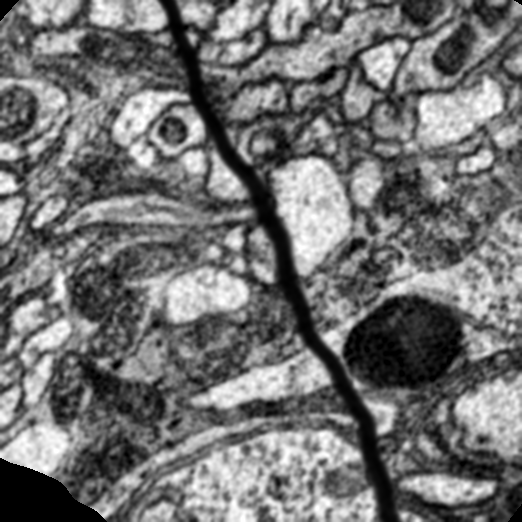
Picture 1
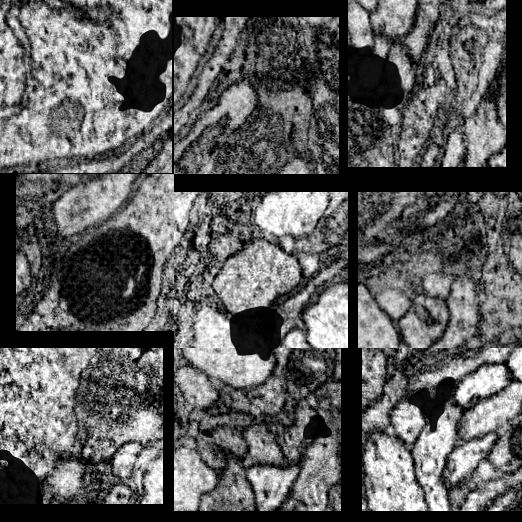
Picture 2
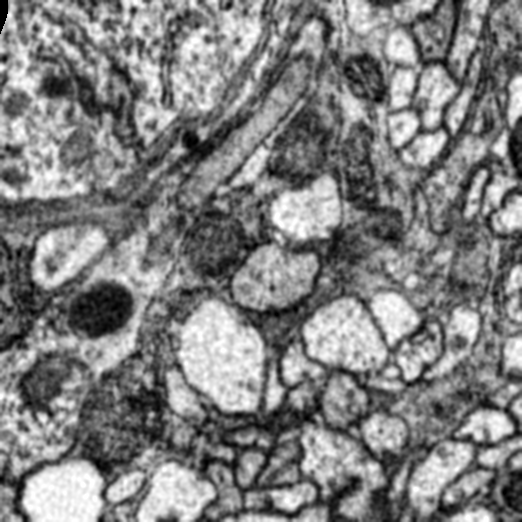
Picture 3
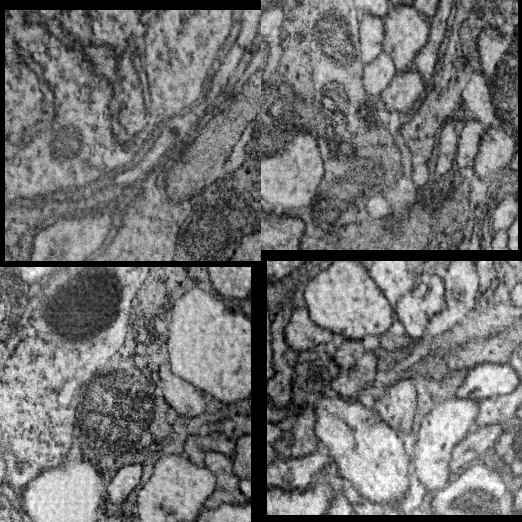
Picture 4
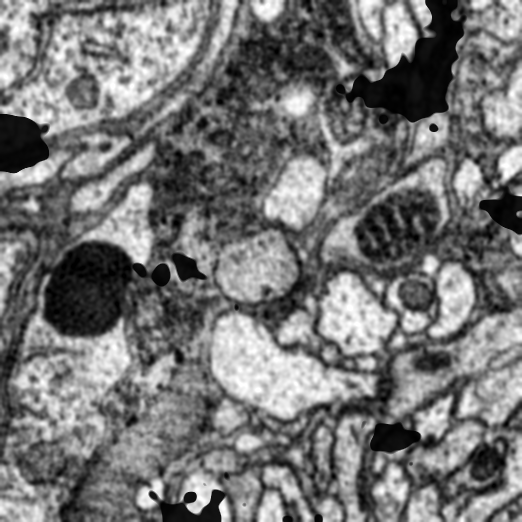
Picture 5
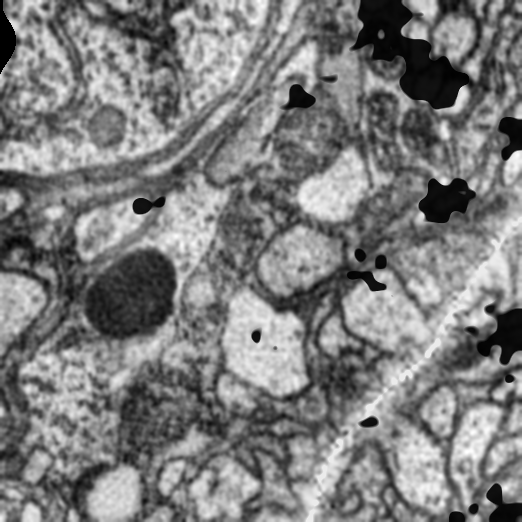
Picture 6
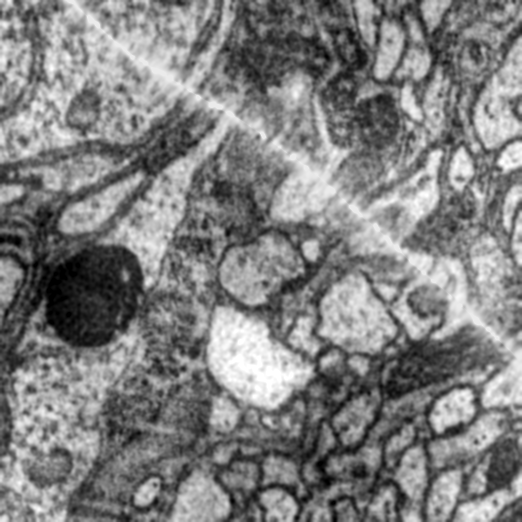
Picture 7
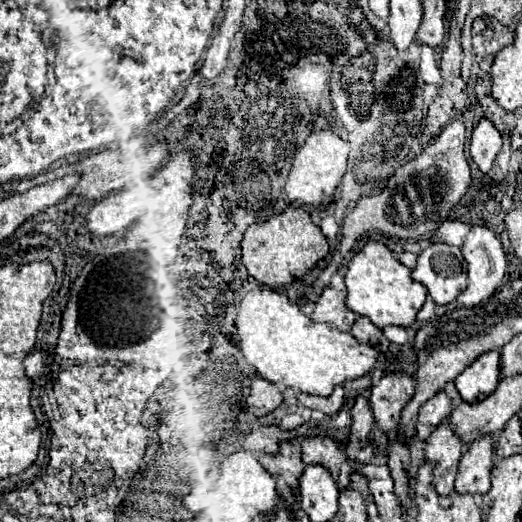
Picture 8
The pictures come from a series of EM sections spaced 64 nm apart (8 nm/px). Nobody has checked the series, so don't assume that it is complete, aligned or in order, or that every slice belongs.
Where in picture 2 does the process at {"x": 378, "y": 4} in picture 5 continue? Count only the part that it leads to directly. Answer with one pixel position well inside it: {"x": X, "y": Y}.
{"x": 360, "y": 29}

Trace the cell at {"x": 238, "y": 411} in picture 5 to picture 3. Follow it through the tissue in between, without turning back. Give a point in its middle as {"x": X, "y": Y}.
{"x": 184, "y": 402}

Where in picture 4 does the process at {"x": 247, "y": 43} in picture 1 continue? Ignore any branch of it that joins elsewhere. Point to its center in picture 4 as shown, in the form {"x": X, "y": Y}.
{"x": 397, "y": 408}

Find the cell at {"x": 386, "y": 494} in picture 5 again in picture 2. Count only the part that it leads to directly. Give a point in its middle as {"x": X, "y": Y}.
{"x": 439, "y": 439}

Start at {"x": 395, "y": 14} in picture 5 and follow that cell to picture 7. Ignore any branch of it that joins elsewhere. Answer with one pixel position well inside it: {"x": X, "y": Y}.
{"x": 392, "y": 44}

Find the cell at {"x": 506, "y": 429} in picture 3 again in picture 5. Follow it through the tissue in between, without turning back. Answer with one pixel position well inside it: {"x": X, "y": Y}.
{"x": 431, "y": 423}

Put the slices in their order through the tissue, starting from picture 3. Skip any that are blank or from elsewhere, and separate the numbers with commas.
3, 4, 6, 2, 1, 7, 8, 5

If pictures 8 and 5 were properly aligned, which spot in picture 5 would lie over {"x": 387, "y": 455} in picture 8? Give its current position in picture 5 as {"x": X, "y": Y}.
{"x": 343, "y": 481}

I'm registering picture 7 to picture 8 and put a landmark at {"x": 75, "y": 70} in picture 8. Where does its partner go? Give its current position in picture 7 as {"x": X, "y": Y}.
{"x": 62, "y": 62}

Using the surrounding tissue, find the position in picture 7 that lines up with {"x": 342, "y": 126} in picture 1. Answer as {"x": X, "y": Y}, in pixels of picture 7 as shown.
{"x": 272, "y": 438}

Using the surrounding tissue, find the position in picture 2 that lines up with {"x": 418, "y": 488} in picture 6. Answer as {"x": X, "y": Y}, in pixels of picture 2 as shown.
{"x": 387, "y": 487}

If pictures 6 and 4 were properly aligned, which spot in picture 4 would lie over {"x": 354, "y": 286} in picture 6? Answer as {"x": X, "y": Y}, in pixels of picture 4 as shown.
{"x": 321, "y": 277}

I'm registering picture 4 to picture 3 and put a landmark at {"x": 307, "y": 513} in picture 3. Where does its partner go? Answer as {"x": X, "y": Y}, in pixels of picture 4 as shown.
{"x": 324, "y": 479}

